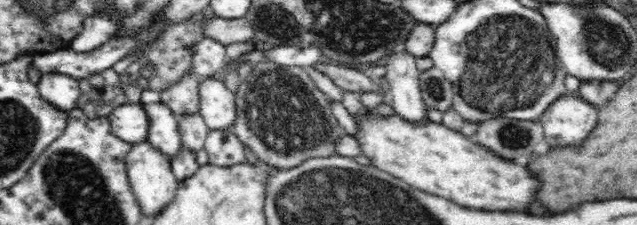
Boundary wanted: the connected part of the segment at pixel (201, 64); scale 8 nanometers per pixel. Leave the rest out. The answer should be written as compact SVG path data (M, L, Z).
M206 36L193 48L191 72L201 78L215 76L222 71L227 60L225 45Z

